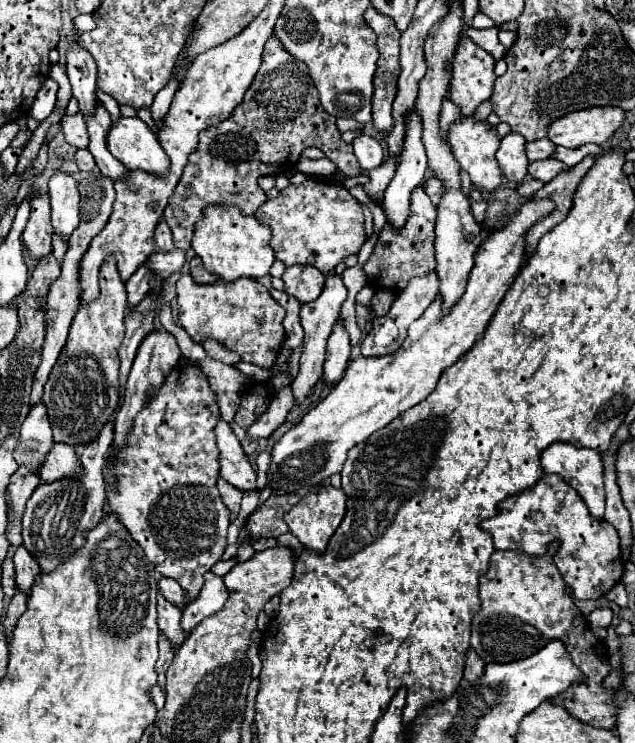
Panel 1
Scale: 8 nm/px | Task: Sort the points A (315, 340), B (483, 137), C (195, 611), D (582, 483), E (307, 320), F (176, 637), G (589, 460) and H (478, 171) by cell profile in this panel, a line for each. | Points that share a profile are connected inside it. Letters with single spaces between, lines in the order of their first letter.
A E
B H
C
D G
F

